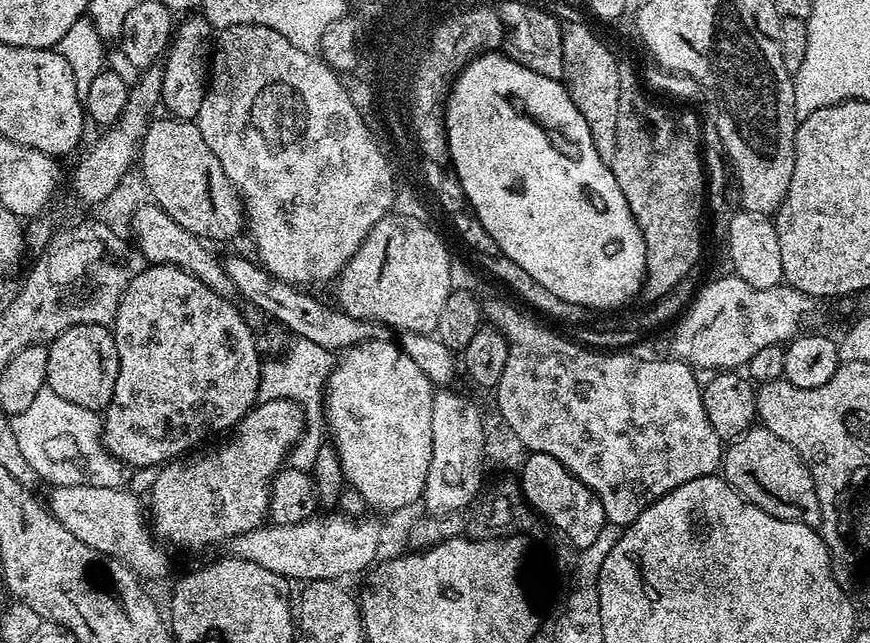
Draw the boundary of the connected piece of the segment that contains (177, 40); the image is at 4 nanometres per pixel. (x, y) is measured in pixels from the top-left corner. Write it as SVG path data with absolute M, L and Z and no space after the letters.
M192 14L189 20L179 21L168 45L162 63L165 74L162 77L160 104L169 117L178 120L195 121L198 110L202 110L202 98L206 87L206 77L210 72L210 53L214 47L214 29L207 18L201 14Z

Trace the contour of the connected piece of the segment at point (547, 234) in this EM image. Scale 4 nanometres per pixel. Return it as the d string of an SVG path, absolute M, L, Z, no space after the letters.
M496 50L477 54L464 65L459 76L452 81L452 90L444 106L444 133L448 139L450 168L460 180L467 207L485 227L486 234L494 238L499 248L499 255L516 262L526 274L534 278L534 282L540 282L558 298L577 303L587 310L620 308L623 304L630 303L635 296L641 295L646 270L646 242L642 242L642 234L638 230L634 214L630 214L630 206L624 196L621 181L619 179L616 181L615 174L608 169L611 167L600 157L598 150L594 150L590 126L586 126L586 118L578 114L578 106L574 106L567 87L559 79L543 77L542 74L520 65L511 56Z

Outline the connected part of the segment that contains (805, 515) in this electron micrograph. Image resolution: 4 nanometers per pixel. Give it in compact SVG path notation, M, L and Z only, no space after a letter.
M747 428L723 449L722 475L742 499L766 510L766 514L819 529L822 506L806 462L802 462L798 450L794 450L790 442L782 442L782 438L778 438L778 434L770 434L768 428Z

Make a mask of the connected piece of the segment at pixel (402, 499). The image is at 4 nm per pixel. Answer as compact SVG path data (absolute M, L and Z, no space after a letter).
M391 339L367 340L356 344L333 363L332 373L324 386L327 435L340 459L345 481L358 490L362 498L366 498L369 509L377 508L375 511L380 514L396 514L399 508L408 508L423 497L432 449L430 410L433 391L434 386L426 374L418 370L414 358L406 355L399 343Z

